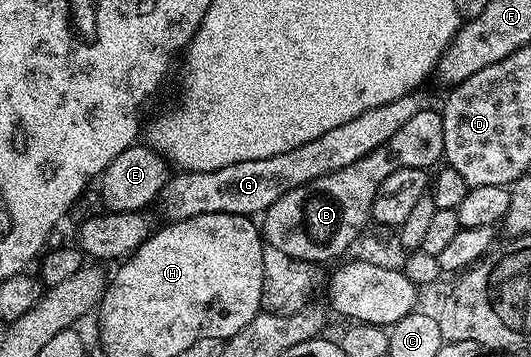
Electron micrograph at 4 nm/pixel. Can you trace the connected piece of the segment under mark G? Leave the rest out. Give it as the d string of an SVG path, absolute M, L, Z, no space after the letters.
M416 94L399 96L394 102L374 106L374 110L358 114L358 118L350 118L350 122L342 122L342 126L326 130L326 134L314 138L314 142L306 142L306 146L294 146L294 150L286 150L286 154L274 154L274 158L234 162L234 166L222 166L222 170L209 172L177 171L164 184L163 219L171 222L194 218L198 214L238 214L251 217L263 214L270 206L274 206L274 202L278 202L278 198L282 198L282 194L298 186L306 186L306 182L314 182L314 178L334 174L334 170L342 170L342 166L350 166L350 162L366 158L370 150L378 150L386 138L394 138L394 134L398 134L398 130L402 130L402 126L406 126L406 122L410 122L410 118L422 110L418 97Z

